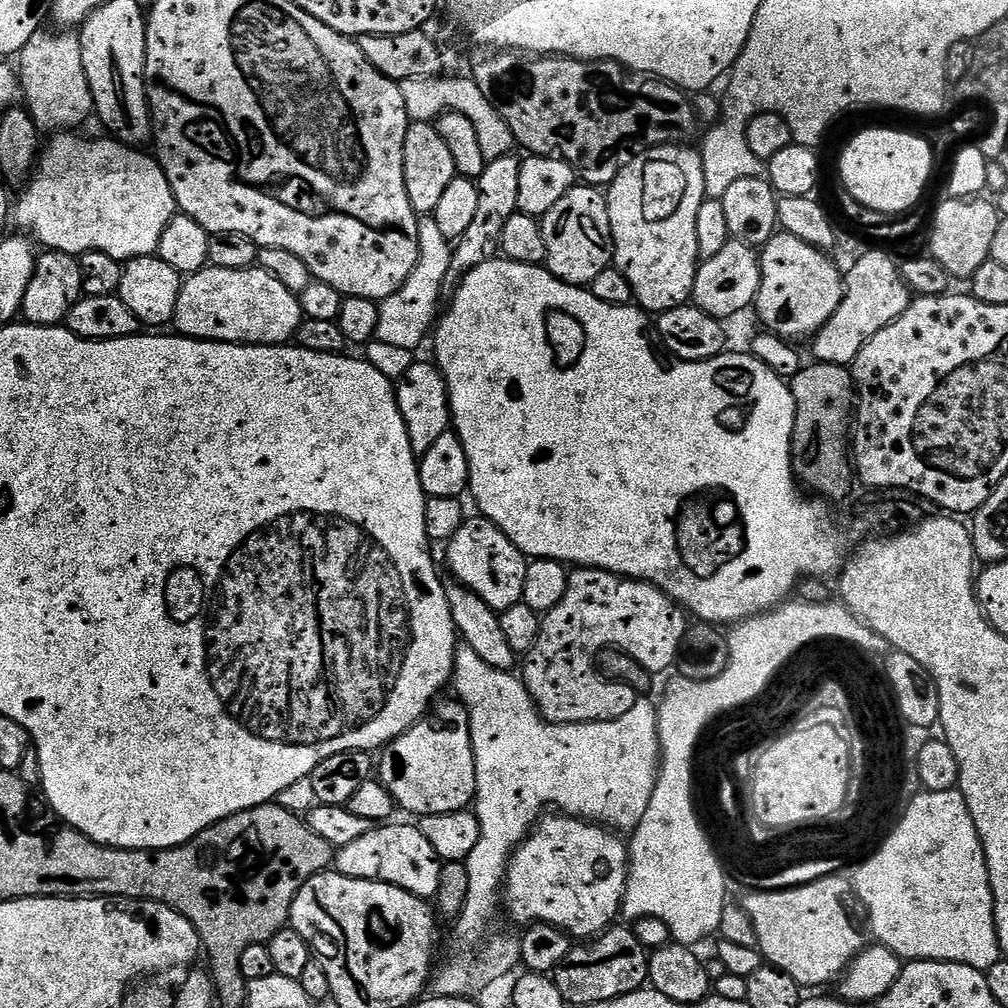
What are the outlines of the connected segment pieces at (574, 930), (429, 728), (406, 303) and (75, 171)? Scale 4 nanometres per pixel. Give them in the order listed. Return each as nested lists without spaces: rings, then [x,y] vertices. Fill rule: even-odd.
[[[544,814],[512,854],[502,900],[520,926],[549,924],[573,938],[591,938],[613,927],[612,919],[621,915],[627,881],[628,844],[623,835],[579,816]]]
[[[440,698],[425,712],[423,718],[397,740],[391,740],[378,756],[378,779],[394,798],[397,809],[405,808],[416,818],[430,814],[450,814],[465,811],[476,798],[476,767],[468,725],[468,710],[459,699]]]
[[[424,214],[418,222],[419,260],[403,286],[390,298],[379,301],[377,343],[396,350],[414,350],[427,334],[429,337],[439,313],[438,304],[445,291],[445,276],[452,261],[453,245],[439,229],[437,220]]]
[[[76,134],[53,135],[49,139],[52,141],[49,144],[47,141],[39,157],[36,181],[34,176],[27,185],[28,193],[20,204],[24,211],[20,224],[24,228],[32,227],[36,231],[35,239],[41,245],[44,243],[45,249],[65,252],[77,258],[84,252],[101,252],[110,254],[110,258],[115,260],[127,262],[157,255],[162,242],[162,230],[166,230],[170,218],[178,212],[164,167],[155,155],[147,156],[140,152],[144,150],[139,147],[129,146],[115,138],[107,139],[79,140]]]

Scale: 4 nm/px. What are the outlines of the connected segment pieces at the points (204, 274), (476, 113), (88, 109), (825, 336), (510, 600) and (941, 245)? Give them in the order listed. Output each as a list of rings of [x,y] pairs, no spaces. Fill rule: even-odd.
[[[205,266],[199,272],[191,273],[181,283],[180,293],[178,294],[178,306],[176,307],[176,315],[174,317],[174,328],[179,335],[190,336],[194,340],[217,340],[220,344],[270,344],[273,346],[284,346],[295,337],[297,330],[300,329],[301,319],[302,313],[297,293],[286,290],[286,286],[282,286],[282,282],[278,282],[278,278],[271,276],[265,268],[253,266],[243,268],[242,270],[226,270],[225,268]]]
[[[448,75],[406,78],[399,81],[409,121],[427,124],[436,121],[444,112],[466,114],[466,118],[470,118],[471,124],[474,125],[474,131],[478,134],[478,142],[482,146],[482,154],[487,160],[509,155],[517,147],[517,143],[510,126],[506,126],[506,118],[502,118],[502,114],[498,114],[498,110],[490,106],[486,94],[482,94],[475,80],[467,75],[464,75],[465,77]]]
[[[41,30],[36,32],[20,53],[20,68],[18,64],[18,75],[20,77],[20,91],[23,103],[28,112],[32,115],[37,129],[43,130],[48,134],[56,134],[61,130],[76,130],[76,127],[83,122],[89,115],[93,115],[92,91],[86,78],[86,70],[82,66],[82,46],[80,45],[79,35],[73,34],[68,30],[55,30],[47,32]]]
[[[864,252],[844,276],[844,297],[834,314],[811,337],[812,352],[821,364],[850,366],[856,356],[890,322],[894,322],[914,299],[908,284],[900,273],[900,264],[884,252]]]
[[[479,514],[473,516],[473,520],[472,517],[465,519],[458,534],[447,541],[448,568],[455,579],[474,590],[474,594],[478,594],[482,602],[486,602],[499,614],[523,601],[529,561],[523,552],[516,549],[514,542],[510,542],[510,538],[506,538],[502,530],[498,530],[494,522],[485,520]]]
[[[944,198],[936,208],[936,217],[932,220],[932,252],[934,259],[948,271],[949,277],[964,276],[970,278],[990,259],[990,246],[1002,218],[997,205],[985,198]]]

